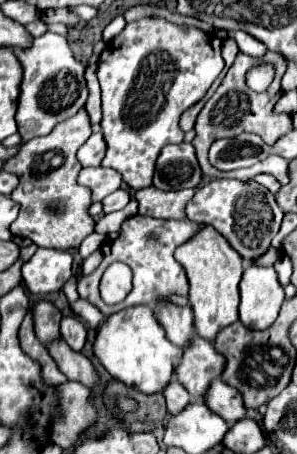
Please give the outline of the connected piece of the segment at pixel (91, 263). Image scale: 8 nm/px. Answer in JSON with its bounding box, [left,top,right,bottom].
[81,250,103,276]

